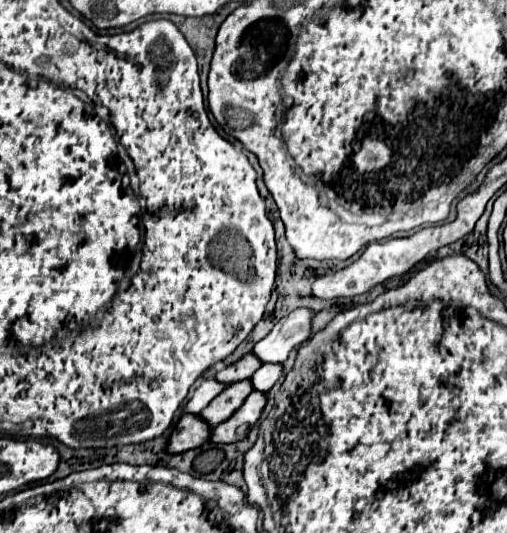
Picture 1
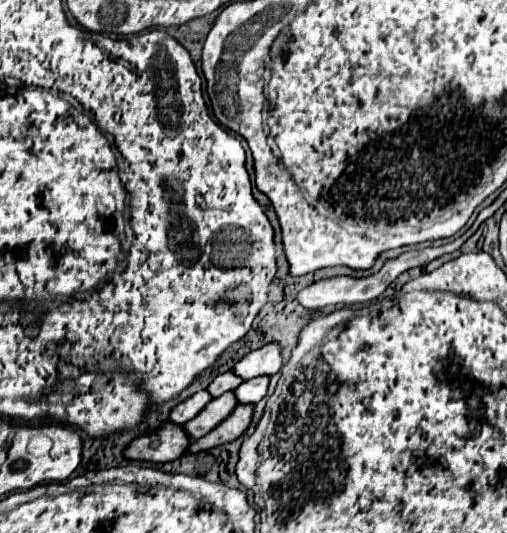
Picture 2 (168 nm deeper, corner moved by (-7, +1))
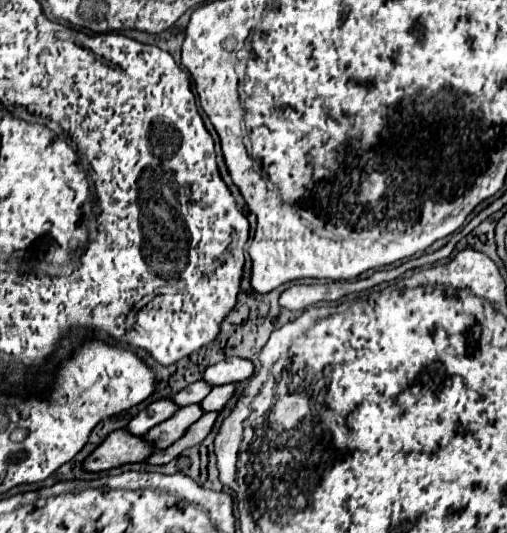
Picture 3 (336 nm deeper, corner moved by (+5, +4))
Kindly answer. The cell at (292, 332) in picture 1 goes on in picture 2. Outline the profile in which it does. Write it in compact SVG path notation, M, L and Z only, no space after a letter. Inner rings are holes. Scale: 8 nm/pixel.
M272 341L266 343L264 347L250 351L248 355L244 355L236 365L234 365L234 373L240 373L240 377L252 379L258 375L274 375L280 371L284 359L282 359L282 345Z

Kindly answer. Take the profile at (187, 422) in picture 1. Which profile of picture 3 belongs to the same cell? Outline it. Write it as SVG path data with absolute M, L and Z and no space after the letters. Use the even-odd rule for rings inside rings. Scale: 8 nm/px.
M114 430L108 438L82 462L86 472L108 472L112 468L144 462L152 454L152 446L148 446L142 438L128 434L126 430Z

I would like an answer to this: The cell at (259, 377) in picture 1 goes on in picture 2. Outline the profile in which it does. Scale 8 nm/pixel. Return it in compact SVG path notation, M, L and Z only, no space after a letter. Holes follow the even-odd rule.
M260 375L260 377L244 381L234 393L236 393L240 403L258 403L260 399L266 397L268 385L270 385L270 377L268 375Z

